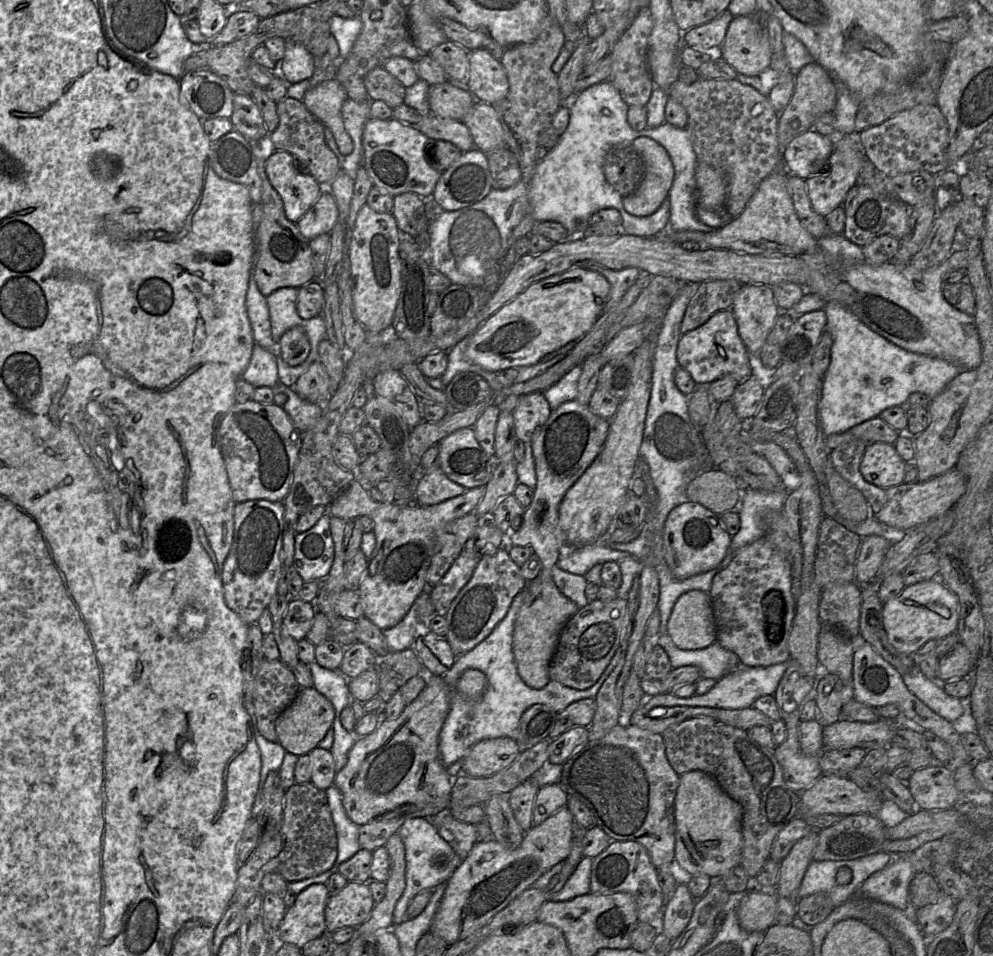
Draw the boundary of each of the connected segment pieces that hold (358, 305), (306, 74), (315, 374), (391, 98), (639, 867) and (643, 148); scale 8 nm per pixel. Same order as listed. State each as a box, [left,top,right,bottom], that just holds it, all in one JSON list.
[[349,203,402,332],[278,40,314,84],[294,361,330,404],[363,66,406,108],[590,840,664,924],[623,137,674,216]]

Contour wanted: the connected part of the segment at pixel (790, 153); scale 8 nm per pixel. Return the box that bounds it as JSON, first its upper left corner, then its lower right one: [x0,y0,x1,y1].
[783,129,834,179]

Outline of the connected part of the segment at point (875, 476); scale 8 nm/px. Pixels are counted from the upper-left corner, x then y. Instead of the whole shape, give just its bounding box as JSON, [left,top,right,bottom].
[860,442,905,488]

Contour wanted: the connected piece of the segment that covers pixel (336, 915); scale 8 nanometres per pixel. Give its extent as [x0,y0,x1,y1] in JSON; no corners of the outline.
[326,881,375,934]

